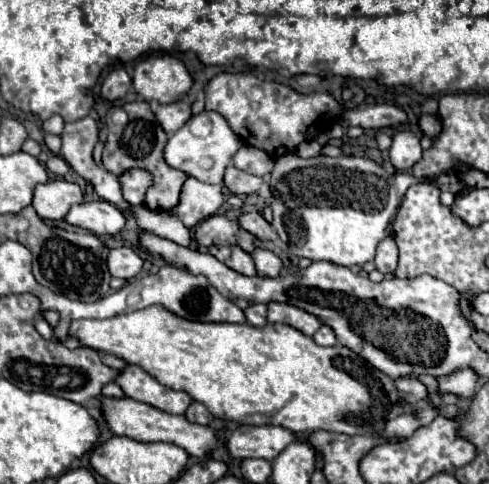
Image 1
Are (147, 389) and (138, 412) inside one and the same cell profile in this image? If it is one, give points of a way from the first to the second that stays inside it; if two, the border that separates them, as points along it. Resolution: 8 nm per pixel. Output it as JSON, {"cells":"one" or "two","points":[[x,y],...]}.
{"cells":"two","points":[[126,396],[141,403],[148,403],[167,413],[184,414]]}

